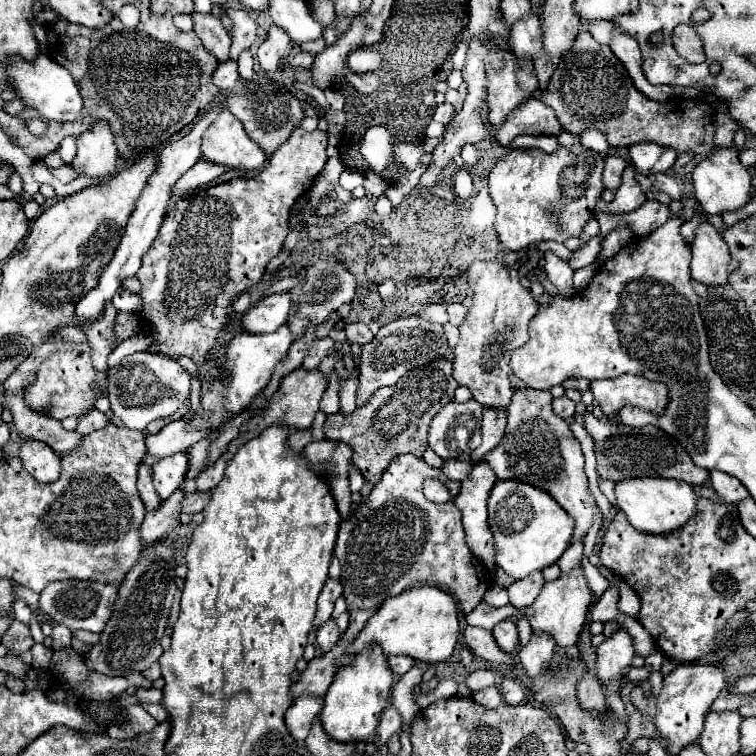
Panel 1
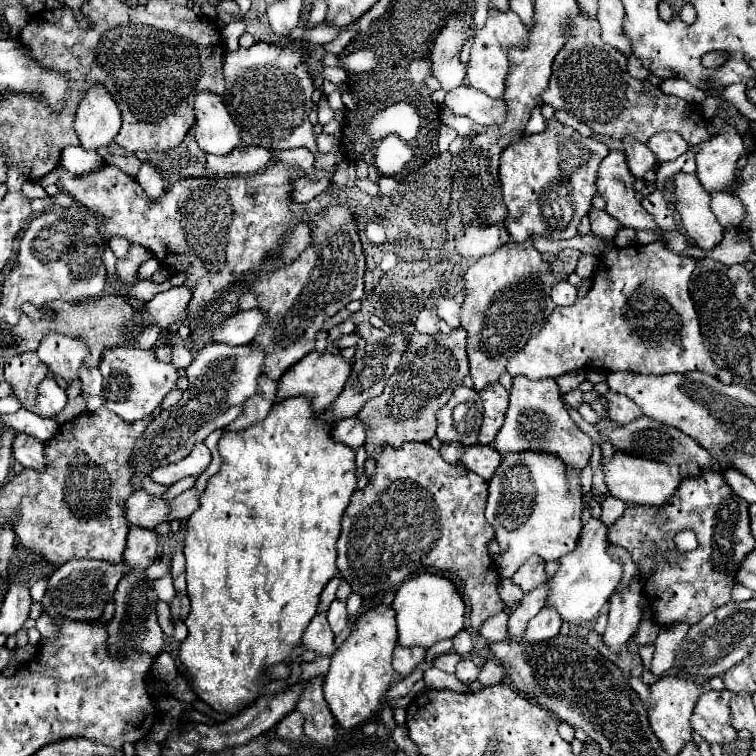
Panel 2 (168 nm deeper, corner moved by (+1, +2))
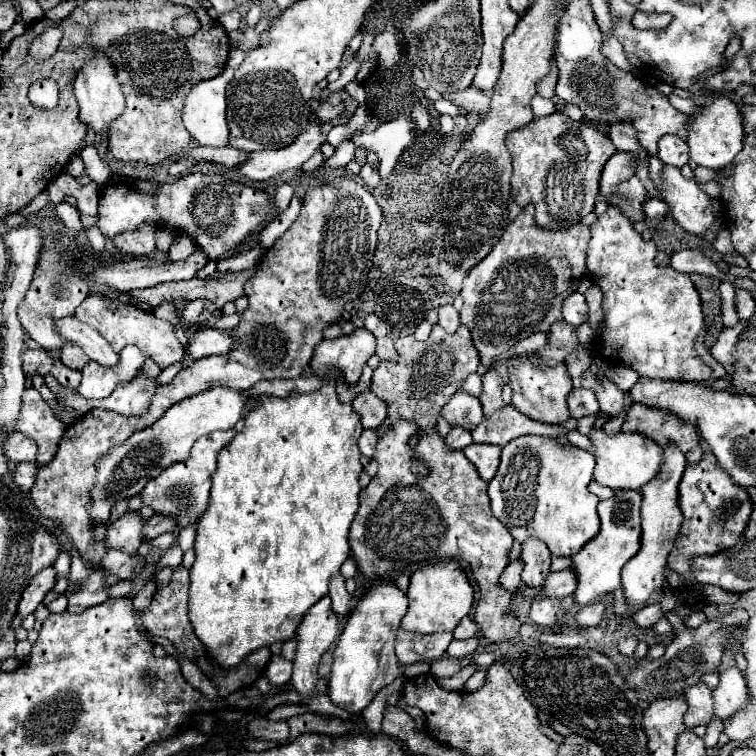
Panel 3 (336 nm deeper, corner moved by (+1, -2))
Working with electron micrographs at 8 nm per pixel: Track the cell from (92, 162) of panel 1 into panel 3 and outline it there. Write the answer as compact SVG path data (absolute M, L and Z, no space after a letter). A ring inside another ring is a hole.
M97 55L95 59L91 59L81 67L73 87L79 103L79 121L89 129L93 129L97 137L101 137L101 133L111 127L111 123L121 115L125 107L125 97L121 93L121 85L115 79L113 65L109 63L109 59L105 59L105 55Z

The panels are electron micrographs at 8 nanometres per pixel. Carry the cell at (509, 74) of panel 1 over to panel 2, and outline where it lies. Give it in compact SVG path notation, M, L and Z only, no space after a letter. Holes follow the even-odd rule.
M491 11L483 29L477 31L475 41L471 45L471 55L467 63L467 81L471 87L487 93L493 99L501 99L505 91L505 77L509 71L507 51L511 45L523 47L527 43L527 27L517 19L513 11Z

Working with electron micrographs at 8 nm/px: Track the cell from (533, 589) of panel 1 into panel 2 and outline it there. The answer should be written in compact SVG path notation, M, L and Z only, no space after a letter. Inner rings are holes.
M531 555L531 557L519 567L519 571L517 571L511 579L513 579L513 583L517 583L525 593L531 591L531 589L537 587L539 583L545 583L545 581L547 581L545 561L543 561L539 555Z

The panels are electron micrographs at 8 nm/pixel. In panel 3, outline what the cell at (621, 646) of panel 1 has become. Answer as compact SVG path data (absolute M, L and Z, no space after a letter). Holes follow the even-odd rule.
M669 447L665 453L665 463L661 467L661 473L657 475L657 479L649 481L643 489L643 505L641 505L641 549L639 553L627 561L627 565L621 571L621 585L623 585L623 597L625 603L633 609L647 605L649 597L663 587L665 581L665 567L667 567L667 555L673 549L673 543L677 539L677 531L681 527L681 511L677 507L677 485L683 477L685 471L685 455L673 447Z

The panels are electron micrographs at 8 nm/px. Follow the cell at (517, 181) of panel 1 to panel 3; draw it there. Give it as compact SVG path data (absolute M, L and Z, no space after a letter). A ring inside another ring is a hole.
M553 113L547 117L533 119L529 125L511 131L507 137L507 149L513 159L513 177L511 177L511 195L519 207L535 205L535 223L541 229L563 231L569 229L593 211L595 195L599 193L599 177L607 159L615 153L611 139L587 123L579 123L569 119L563 113Z

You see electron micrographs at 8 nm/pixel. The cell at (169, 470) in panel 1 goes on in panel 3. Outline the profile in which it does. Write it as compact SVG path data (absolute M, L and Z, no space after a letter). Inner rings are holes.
M235 429L215 431L201 439L191 449L191 455L183 463L175 463L167 467L157 479L151 479L141 491L145 505L153 507L157 513L167 513L175 517L191 517L201 515L207 509L209 489L211 489L211 473L217 469L217 453L235 437Z

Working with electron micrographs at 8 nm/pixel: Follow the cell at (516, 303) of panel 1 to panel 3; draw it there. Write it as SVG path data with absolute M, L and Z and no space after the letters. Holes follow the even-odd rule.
M533 205L525 207L521 215L507 225L505 233L493 247L493 251L473 267L463 279L463 309L461 309L461 323L471 329L473 345L479 351L479 361L485 369L491 369L495 357L499 353L507 353L515 343L529 337L531 333L547 333L551 323L561 319L561 303L565 297L577 291L581 277L585 273L587 261L587 245L589 245L589 227L575 225L565 231L545 231L535 225L533 219Z

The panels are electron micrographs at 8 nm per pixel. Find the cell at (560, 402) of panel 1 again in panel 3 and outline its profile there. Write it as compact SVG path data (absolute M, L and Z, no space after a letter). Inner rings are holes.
M585 387L573 389L567 395L567 405L569 405L571 417L575 417L575 419L581 419L585 415L591 415L591 413L599 411L599 405L597 405L597 399L595 399L593 391L589 391Z

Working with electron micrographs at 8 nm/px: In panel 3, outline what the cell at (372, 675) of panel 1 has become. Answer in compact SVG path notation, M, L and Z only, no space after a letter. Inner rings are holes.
M389 579L371 581L365 597L351 611L349 621L333 649L335 661L329 675L327 695L337 707L347 709L349 713L359 713L373 701L379 689L393 683L401 675L401 665L395 657L393 643L405 613L407 613L407 597L403 591L397 589L393 581Z

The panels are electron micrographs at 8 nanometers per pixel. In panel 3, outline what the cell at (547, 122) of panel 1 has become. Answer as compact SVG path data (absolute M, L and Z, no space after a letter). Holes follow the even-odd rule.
M469 87L469 89L463 89L463 91L455 91L455 93L445 93L443 95L445 99L453 101L457 107L461 107L463 111L467 113L475 113L479 115L481 119L485 115L489 115L489 105L491 105L491 99L487 93L475 89L475 87Z

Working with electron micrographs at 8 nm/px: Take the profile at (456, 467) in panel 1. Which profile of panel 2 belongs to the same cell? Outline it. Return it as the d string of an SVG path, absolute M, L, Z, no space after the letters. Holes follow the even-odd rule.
M443 443L441 449L439 449L441 457L447 463L457 463L461 459L461 451L463 451L463 445L461 443Z

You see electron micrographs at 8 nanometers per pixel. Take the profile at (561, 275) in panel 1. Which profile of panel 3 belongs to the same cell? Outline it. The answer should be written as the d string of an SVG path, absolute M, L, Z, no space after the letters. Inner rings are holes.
M573 293L573 295L569 295L565 299L565 303L563 303L563 319L573 327L587 321L587 303L585 303L585 297L581 293Z

